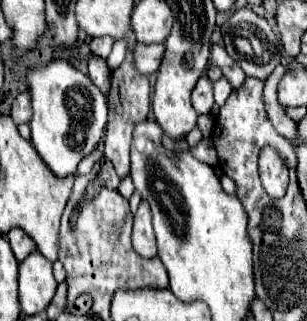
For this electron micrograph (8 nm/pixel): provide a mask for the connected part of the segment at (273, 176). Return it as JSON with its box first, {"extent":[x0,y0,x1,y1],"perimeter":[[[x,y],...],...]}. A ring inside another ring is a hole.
{"extent":[259,146,289,198],"perimeter":[[[265,146],[261,150],[261,154],[259,154],[259,174],[261,174],[263,188],[271,198],[283,198],[285,196],[289,172],[287,172],[287,164],[283,162],[281,156],[277,156],[275,148]]]}

